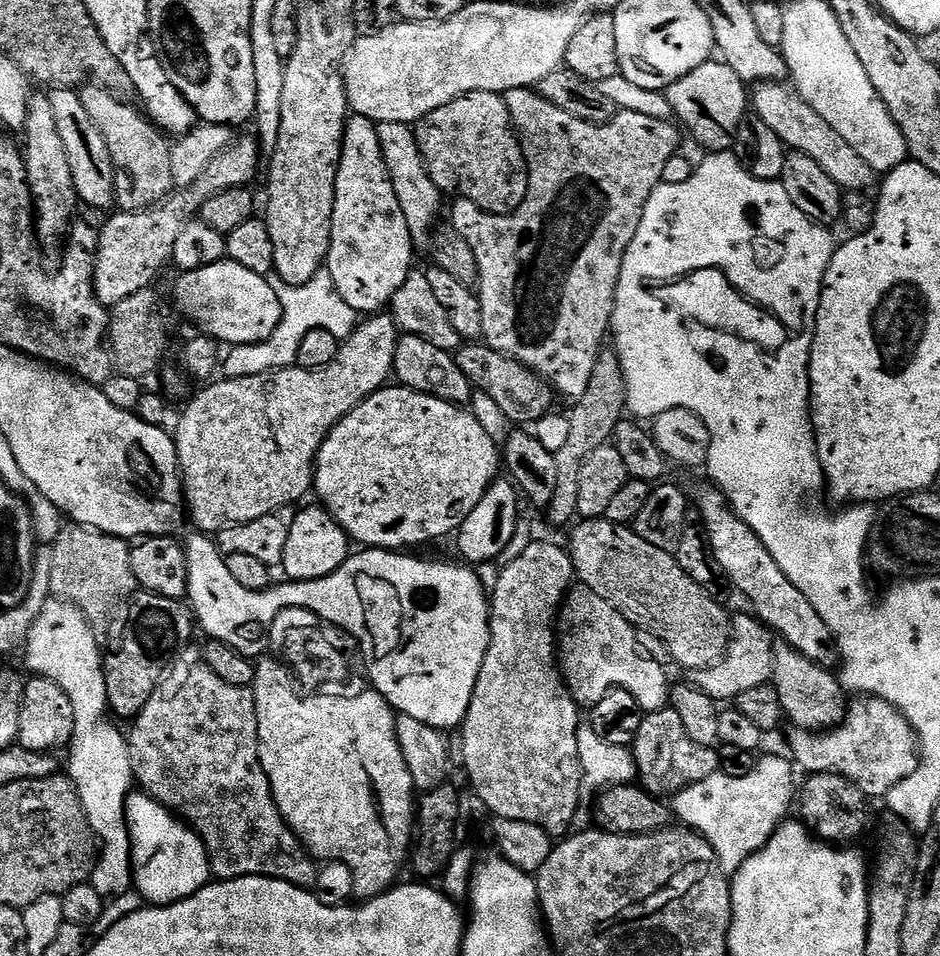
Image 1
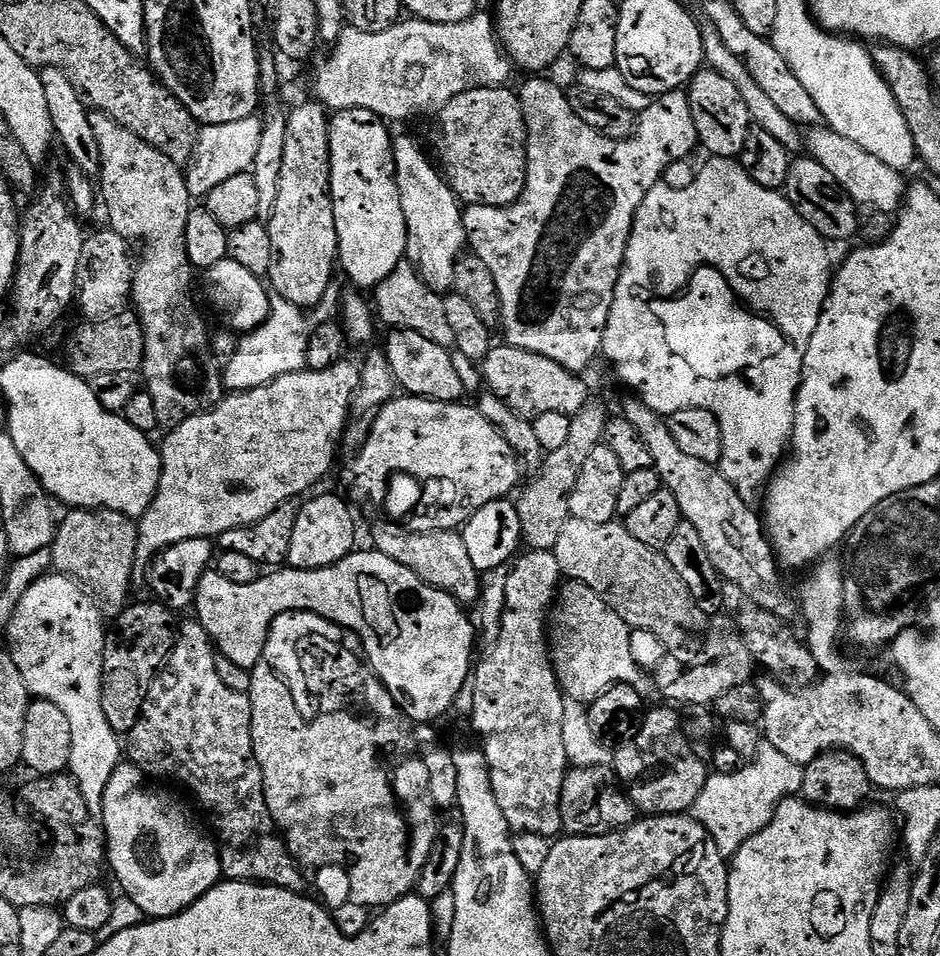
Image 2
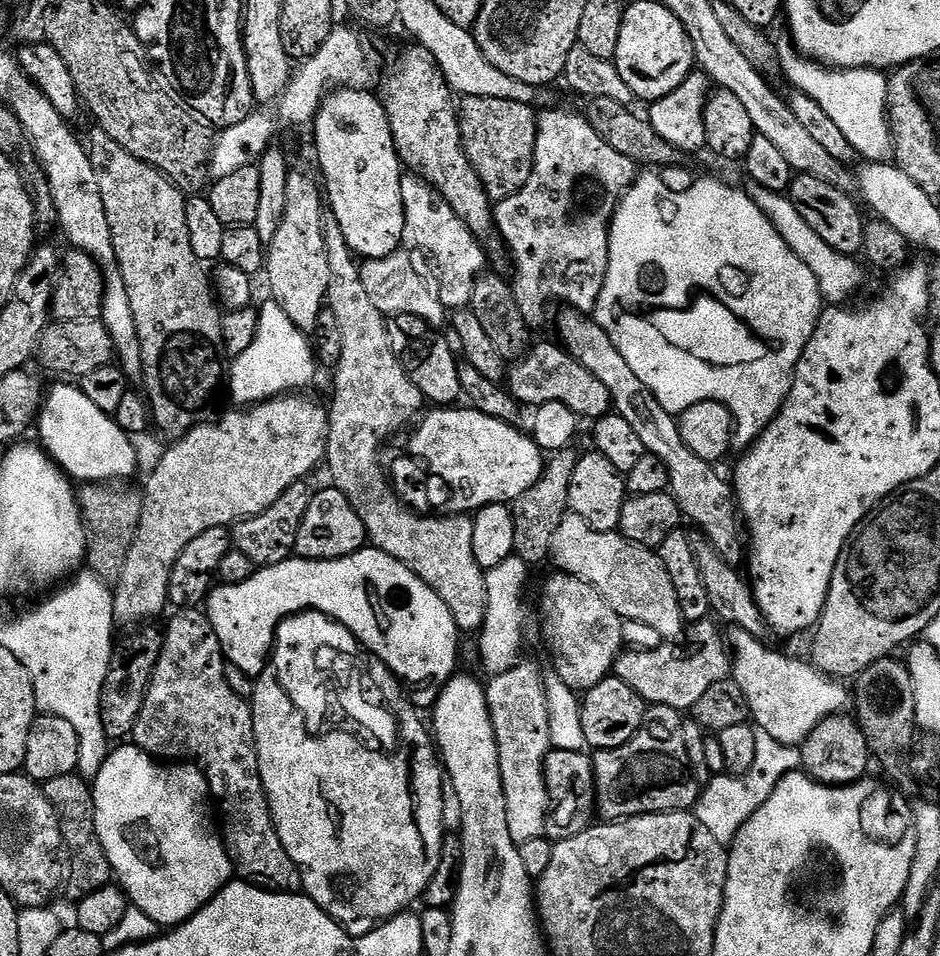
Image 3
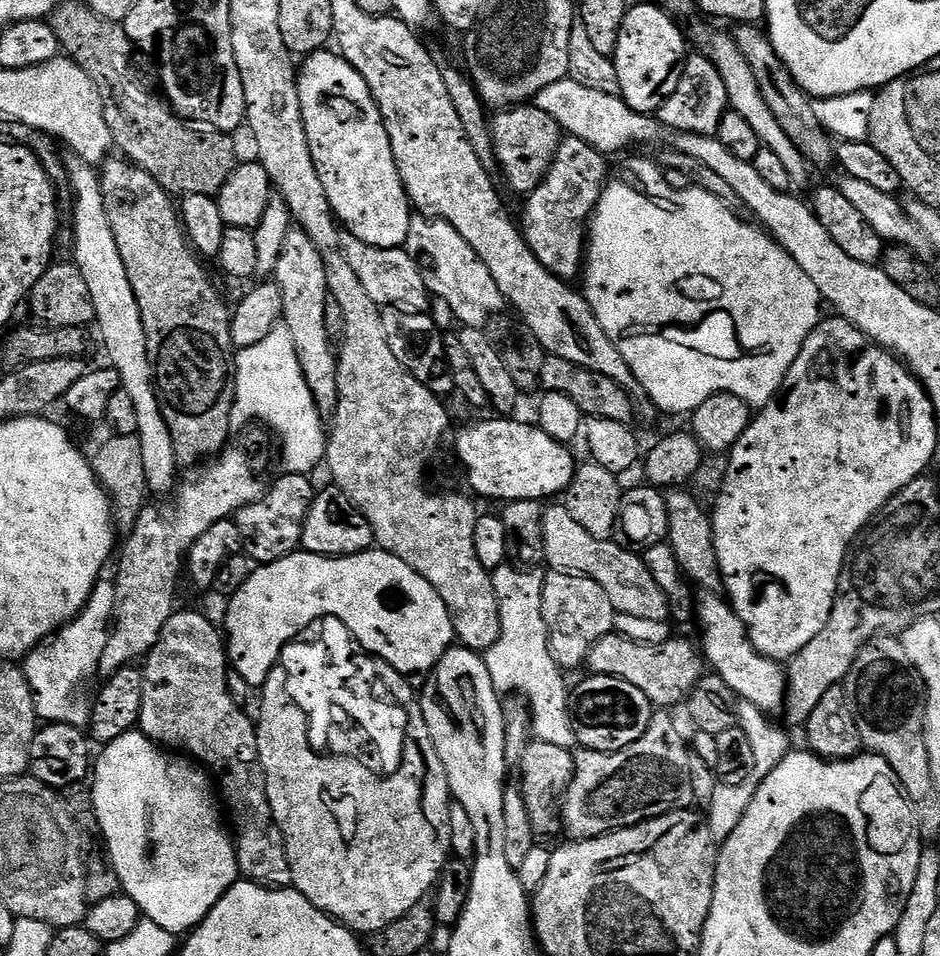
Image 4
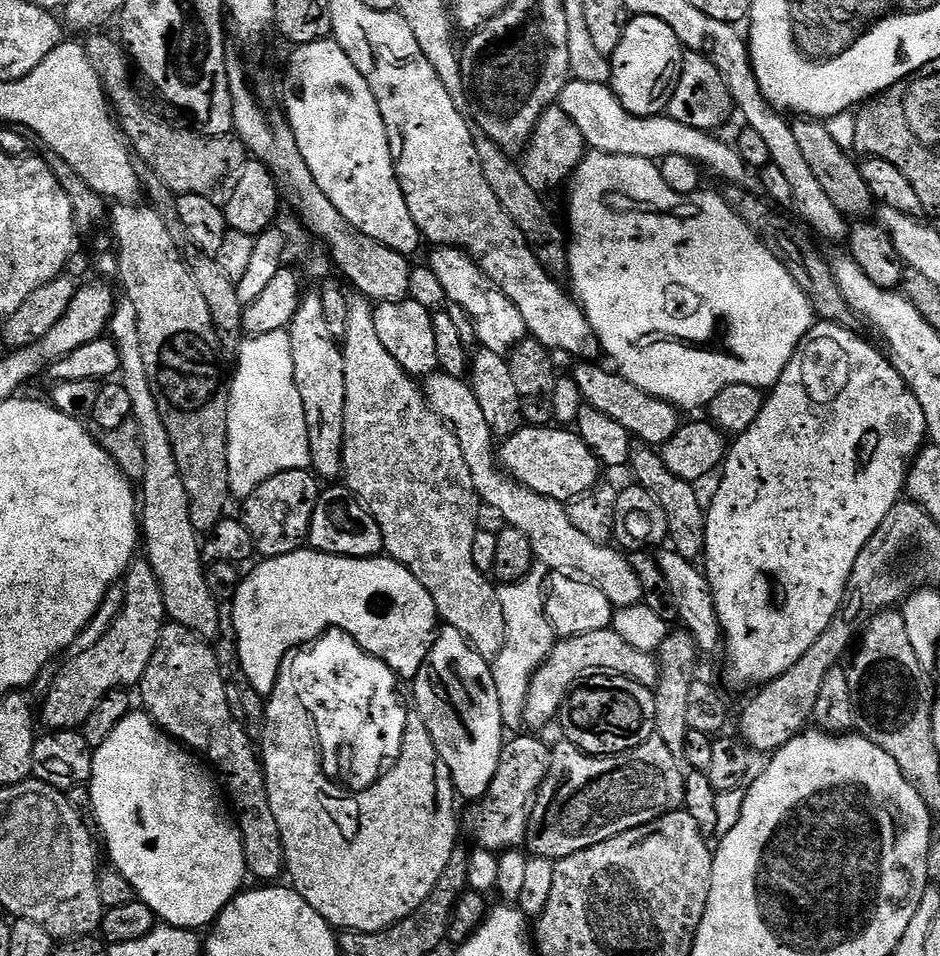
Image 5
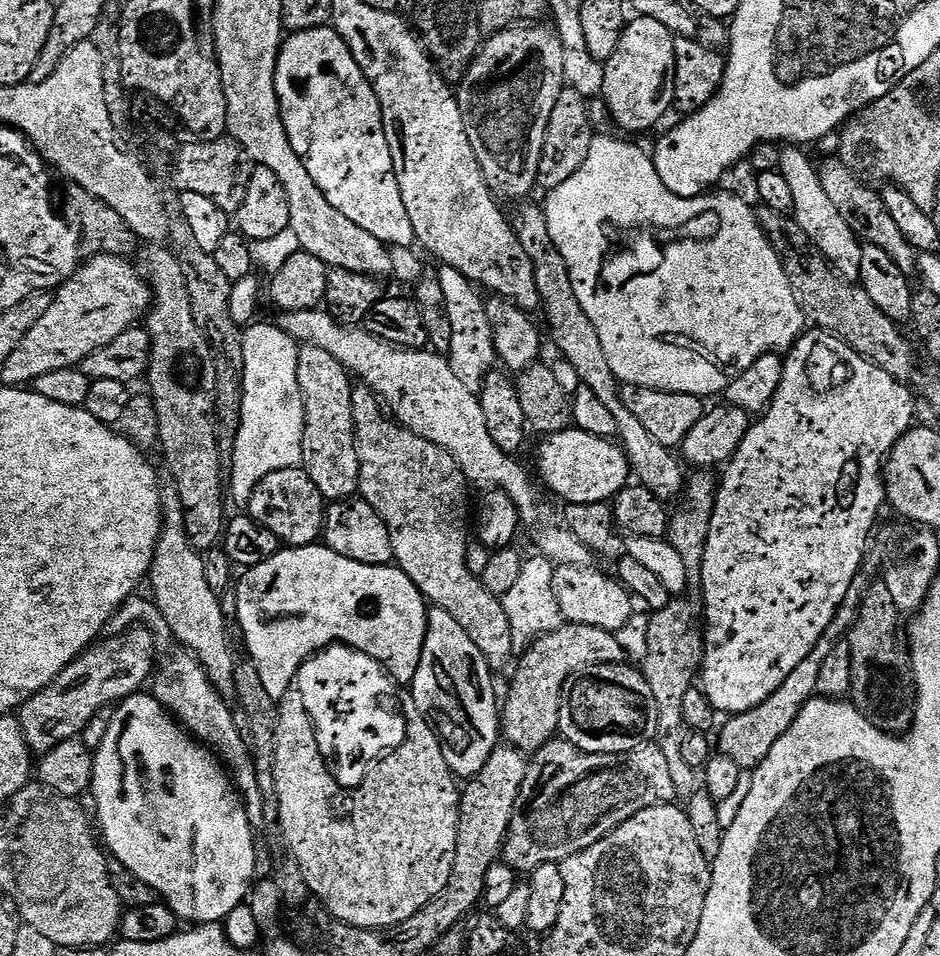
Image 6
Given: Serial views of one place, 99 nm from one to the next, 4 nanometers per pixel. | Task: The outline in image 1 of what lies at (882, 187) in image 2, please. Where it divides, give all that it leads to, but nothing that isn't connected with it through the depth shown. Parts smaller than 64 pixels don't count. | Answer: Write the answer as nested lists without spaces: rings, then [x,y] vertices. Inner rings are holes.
[[[784,82],[761,84],[755,89],[750,104],[758,119],[766,122],[766,126],[770,126],[770,130],[774,130],[774,134],[778,134],[778,138],[791,151],[814,158],[814,162],[818,162],[818,166],[822,166],[822,170],[826,170],[826,174],[830,174],[830,178],[834,178],[834,182],[838,182],[845,193],[870,189],[874,178],[872,168],[854,152],[854,147],[841,134],[835,132],[825,118],[820,117],[801,98],[795,87]]]

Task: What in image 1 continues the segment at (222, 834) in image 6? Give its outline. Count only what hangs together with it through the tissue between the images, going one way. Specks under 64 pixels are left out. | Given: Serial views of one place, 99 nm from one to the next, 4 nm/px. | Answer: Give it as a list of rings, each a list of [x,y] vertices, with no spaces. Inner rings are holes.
[[[133,791],[125,802],[125,822],[131,840],[134,888],[149,905],[176,904],[202,890],[213,879],[208,851],[195,828],[177,818],[152,796]]]

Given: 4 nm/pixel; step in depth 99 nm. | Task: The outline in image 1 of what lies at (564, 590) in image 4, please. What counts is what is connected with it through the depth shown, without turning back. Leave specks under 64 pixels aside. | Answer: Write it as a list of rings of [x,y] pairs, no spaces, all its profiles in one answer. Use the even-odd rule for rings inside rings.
[[[583,586],[573,587],[569,591],[558,613],[558,667],[563,675],[564,685],[568,688],[569,694],[576,699],[577,705],[597,704],[602,702],[607,692],[621,688],[634,694],[638,706],[645,714],[669,707],[668,676],[658,661],[640,653],[640,644],[636,641],[636,636],[638,637],[637,629],[633,628],[632,623],[626,618],[622,618],[622,614],[618,614],[618,610],[614,610],[614,606],[606,602],[606,598],[598,598],[594,590]]]

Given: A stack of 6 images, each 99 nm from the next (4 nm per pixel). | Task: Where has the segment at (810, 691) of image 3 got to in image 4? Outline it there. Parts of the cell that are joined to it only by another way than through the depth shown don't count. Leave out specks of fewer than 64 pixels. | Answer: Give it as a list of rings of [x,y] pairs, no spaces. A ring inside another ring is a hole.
[[[701,591],[696,605],[696,620],[700,624],[702,655],[707,667],[734,690],[740,699],[758,706],[769,714],[779,713],[784,706],[788,690],[788,678],[781,661],[766,658],[754,646],[748,637],[748,628],[738,618],[727,599],[718,592]],[[704,643],[704,644],[703,644]]]

